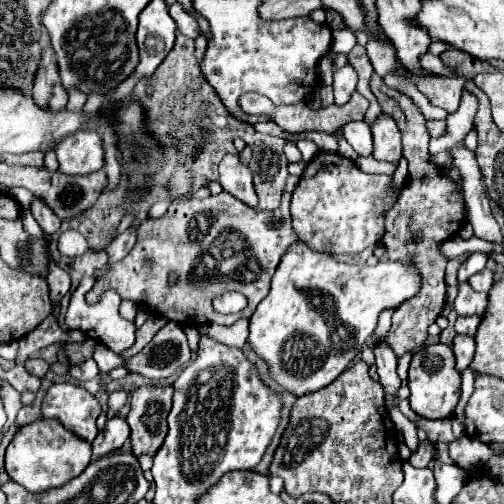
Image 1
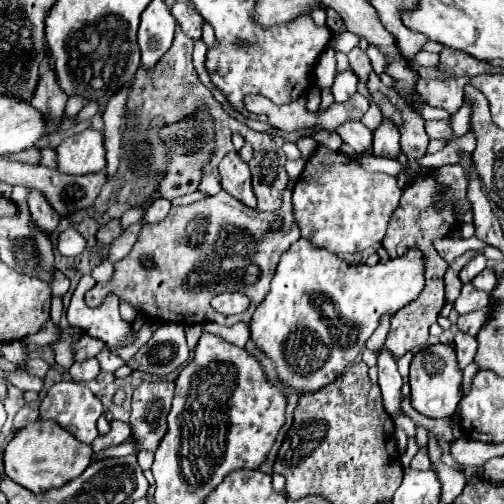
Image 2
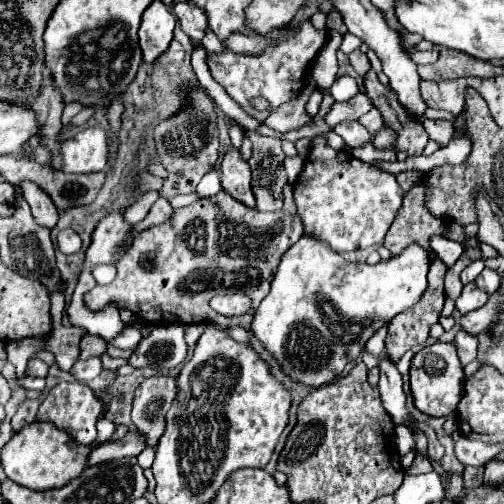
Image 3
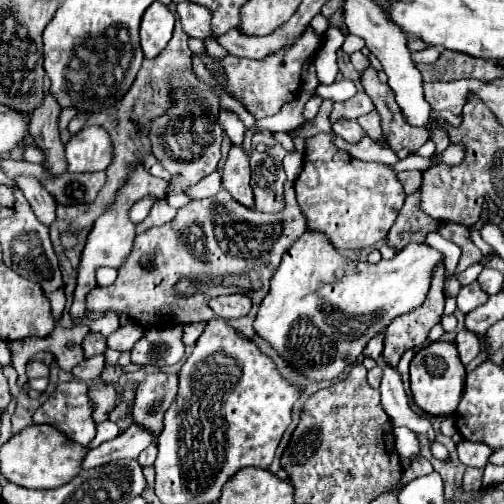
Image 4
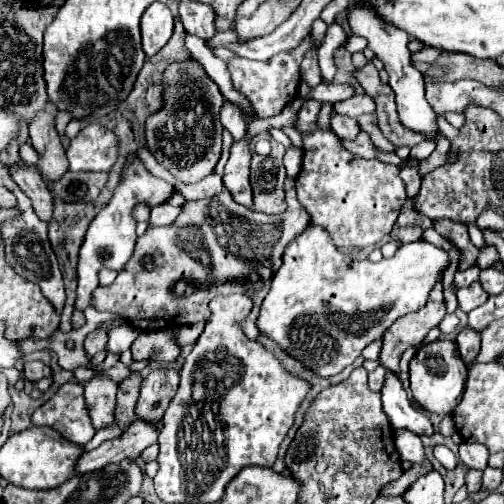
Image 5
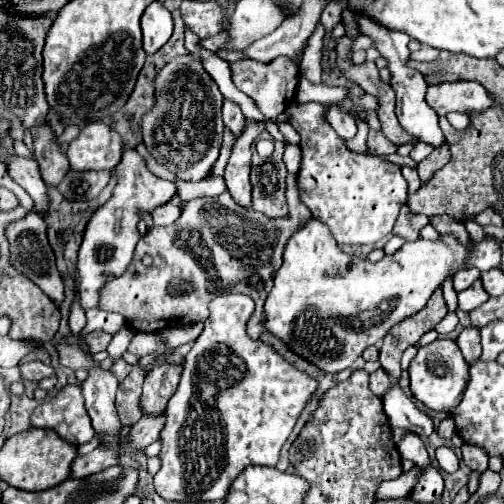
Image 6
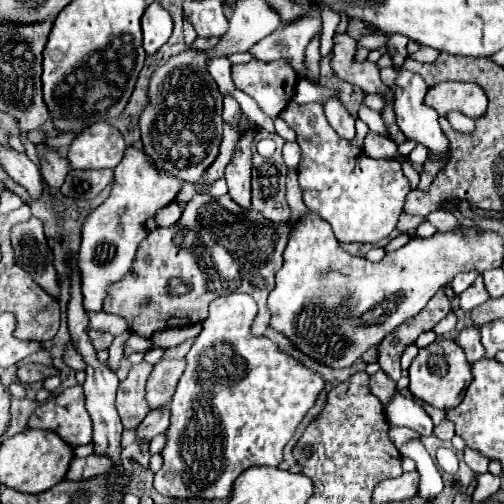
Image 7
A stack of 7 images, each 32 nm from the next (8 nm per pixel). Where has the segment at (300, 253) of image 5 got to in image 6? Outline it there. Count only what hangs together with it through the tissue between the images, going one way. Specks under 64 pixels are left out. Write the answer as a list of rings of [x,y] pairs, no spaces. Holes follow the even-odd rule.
[[[308,220],[308,224],[292,236],[284,250],[284,264],[274,276],[274,288],[270,290],[264,304],[264,330],[272,336],[280,338],[294,354],[306,358],[310,364],[320,368],[326,374],[336,374],[354,364],[354,360],[362,354],[366,346],[380,342],[386,332],[406,316],[422,310],[432,296],[432,292],[444,282],[448,272],[462,270],[468,260],[468,268],[476,266],[478,270],[490,270],[500,266],[500,248],[494,240],[484,238],[480,244],[472,244],[472,252],[456,242],[454,236],[440,236],[438,242],[430,242],[418,238],[414,242],[406,242],[394,256],[384,256],[380,262],[360,260],[356,256],[344,254],[326,226],[318,220]]]

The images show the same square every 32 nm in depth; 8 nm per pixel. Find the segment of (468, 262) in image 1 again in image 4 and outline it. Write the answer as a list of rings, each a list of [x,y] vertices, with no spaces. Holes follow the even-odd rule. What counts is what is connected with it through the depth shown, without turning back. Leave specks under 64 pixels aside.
[[[476,262],[476,264],[468,266],[464,272],[460,272],[460,274],[458,274],[458,280],[460,280],[460,284],[462,284],[462,286],[466,286],[466,284],[472,284],[472,282],[478,278],[478,274],[482,272],[482,268],[484,268],[484,264],[482,264],[482,262]]]

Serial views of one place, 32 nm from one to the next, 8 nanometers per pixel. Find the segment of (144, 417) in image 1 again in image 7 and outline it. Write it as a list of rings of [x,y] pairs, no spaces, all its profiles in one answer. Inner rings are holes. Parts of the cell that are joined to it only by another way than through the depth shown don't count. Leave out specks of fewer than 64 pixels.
[[[160,360],[154,364],[146,382],[146,404],[150,410],[160,410],[174,396],[176,384],[184,372],[184,360]]]

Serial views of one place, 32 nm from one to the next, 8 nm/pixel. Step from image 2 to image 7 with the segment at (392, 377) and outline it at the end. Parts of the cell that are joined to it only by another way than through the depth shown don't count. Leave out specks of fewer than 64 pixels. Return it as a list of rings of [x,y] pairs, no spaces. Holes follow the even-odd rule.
[[[394,390],[386,406],[386,416],[392,426],[406,426],[420,436],[430,436],[434,428],[430,416],[422,410],[422,406],[418,406],[414,400],[404,398],[398,390]]]

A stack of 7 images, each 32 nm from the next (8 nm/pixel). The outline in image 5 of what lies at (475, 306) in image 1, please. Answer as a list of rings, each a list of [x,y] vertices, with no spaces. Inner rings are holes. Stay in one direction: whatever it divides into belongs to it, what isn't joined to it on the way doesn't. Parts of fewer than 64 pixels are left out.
[[[478,282],[470,284],[468,288],[460,288],[456,292],[456,296],[458,296],[458,308],[462,312],[470,312],[470,310],[474,310],[476,306],[480,306],[480,304],[484,304],[488,300],[488,294],[480,288]]]

